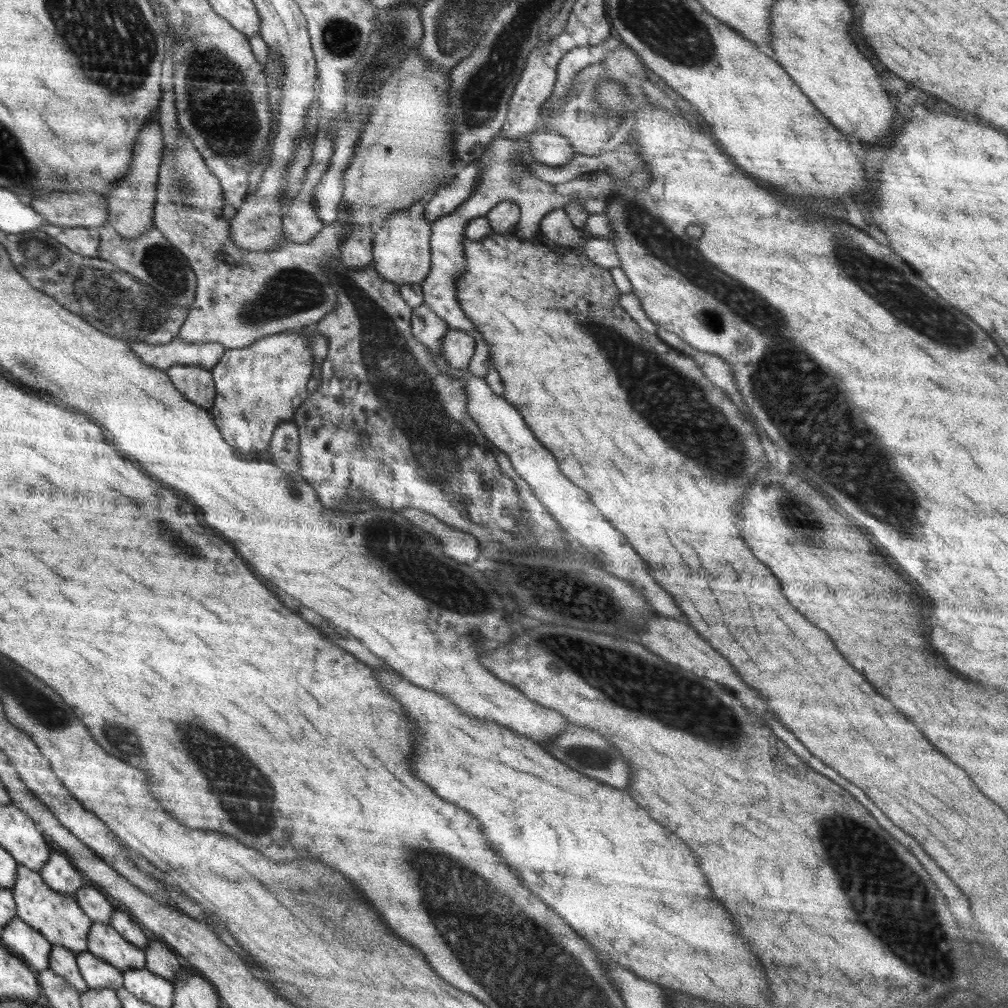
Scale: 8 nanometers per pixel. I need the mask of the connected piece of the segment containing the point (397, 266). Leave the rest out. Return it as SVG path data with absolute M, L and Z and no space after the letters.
M426 199L388 215L388 219L378 226L372 236L373 264L376 272L396 285L416 284L428 277L431 269L431 246L429 243L432 231L431 224L424 217Z

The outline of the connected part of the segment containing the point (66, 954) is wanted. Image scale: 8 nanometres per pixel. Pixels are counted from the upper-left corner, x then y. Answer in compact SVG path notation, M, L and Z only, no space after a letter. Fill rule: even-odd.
M52 944L50 956L48 957L50 957L49 969L52 972L56 972L64 980L68 980L70 986L75 988L79 993L88 990L89 986L80 974L76 956L72 950L68 950L64 946L58 946L58 944Z

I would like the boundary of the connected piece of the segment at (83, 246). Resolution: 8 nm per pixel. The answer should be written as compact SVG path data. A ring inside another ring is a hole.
M47 221L42 229L52 234L52 238L59 240L76 254L84 254L92 258L98 257L99 243L102 241L100 227L63 227L52 225Z

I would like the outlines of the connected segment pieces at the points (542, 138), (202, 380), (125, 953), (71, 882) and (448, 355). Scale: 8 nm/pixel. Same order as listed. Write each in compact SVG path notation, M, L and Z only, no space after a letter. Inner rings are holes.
M534 130L526 138L534 166L565 166L574 157L570 142L556 132Z
M176 365L165 370L172 384L192 403L210 411L216 396L211 371L192 365Z
M95 922L88 934L87 949L122 972L145 968L145 952L124 940L111 924Z
M60 852L52 854L51 860L47 862L40 876L45 884L54 892L75 896L87 881L73 865L70 859Z
M449 329L448 334L442 338L442 357L452 367L457 369L468 369L470 360L475 352L475 337L473 334Z

